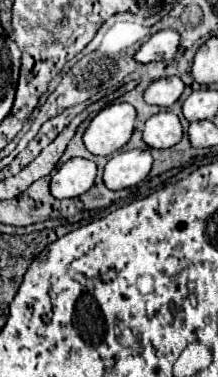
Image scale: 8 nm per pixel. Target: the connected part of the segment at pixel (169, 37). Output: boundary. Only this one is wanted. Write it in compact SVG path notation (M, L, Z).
M159 30L153 34L135 54L137 62L149 64L159 60L171 60L177 54L177 48L181 44L181 36L175 30Z

